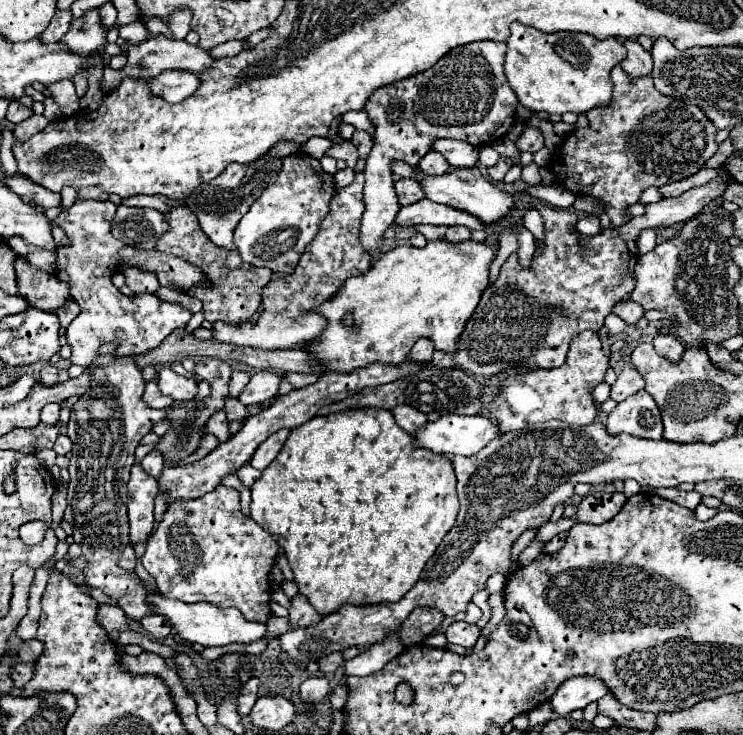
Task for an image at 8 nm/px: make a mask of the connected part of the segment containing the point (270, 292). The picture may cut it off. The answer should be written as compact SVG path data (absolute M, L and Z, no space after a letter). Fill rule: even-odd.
M356 173L351 185L337 189L335 197L331 199L329 213L319 223L319 231L315 239L305 247L305 253L299 259L295 273L275 279L263 287L261 295L261 311L257 323L225 323L215 321L211 329L211 339L217 343L229 343L235 347L255 347L255 349L295 349L305 347L317 341L325 327L327 319L321 313L315 313L313 307L333 299L343 287L345 279L362 275L371 267L371 257L363 251L359 243L359 223L363 213L363 183L365 174Z

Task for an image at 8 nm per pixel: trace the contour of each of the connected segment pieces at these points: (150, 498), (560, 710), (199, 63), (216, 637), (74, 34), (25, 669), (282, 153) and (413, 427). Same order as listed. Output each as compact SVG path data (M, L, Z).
M133 465L131 479L129 479L129 523L131 523L131 545L147 541L153 525L153 503L159 491L157 479L147 475L139 465Z
M591 675L571 677L559 687L559 691L549 699L549 703L557 715L567 717L571 711L585 709L591 701L599 701L607 691L607 685Z
M155 35L143 41L141 45L127 45L127 65L123 67L123 77L157 77L165 69L185 69L193 73L203 73L213 65L213 61L215 59L209 55L209 51L199 45L189 45L187 41Z
M159 593L149 595L149 601L153 605L153 611L163 615L177 629L177 633L183 639L187 639L191 643L199 643L203 647L219 647L219 645L231 645L231 643L253 643L253 641L259 641L267 631L265 623L247 621L247 619L243 619L243 615L237 609L219 609L209 603L183 603L177 599L167 599Z
M99 9L85 11L83 17L73 19L67 35L61 39L73 53L89 55L91 51L97 51L105 45L107 29L101 23Z
M17 661L13 665L13 671L11 671L11 677L15 681L15 687L23 689L31 677L33 677L33 671L35 671L35 663L23 663L23 661Z
M279 143L277 147L273 147L269 153L271 155L279 155L279 157L287 157L287 155L293 155L297 153L301 147L297 147L297 143Z
M397 405L397 407L393 407L391 411L393 411L393 415L395 415L397 425L399 425L403 431L411 433L411 435L415 435L421 427L427 425L427 415L421 413L419 409L415 409L415 407Z

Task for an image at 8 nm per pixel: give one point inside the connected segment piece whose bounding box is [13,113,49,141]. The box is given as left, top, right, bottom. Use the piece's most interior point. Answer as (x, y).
(31, 125)

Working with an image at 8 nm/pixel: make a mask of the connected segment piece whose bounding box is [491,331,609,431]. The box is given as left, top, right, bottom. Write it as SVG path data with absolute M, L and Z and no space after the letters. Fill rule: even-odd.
M583 331L571 341L567 363L557 369L539 369L525 375L509 377L503 393L493 401L491 415L505 427L505 431L525 429L529 425L559 419L575 425L589 425L597 417L597 403L593 403L593 389L603 383L609 357L601 349L601 337L595 331Z

